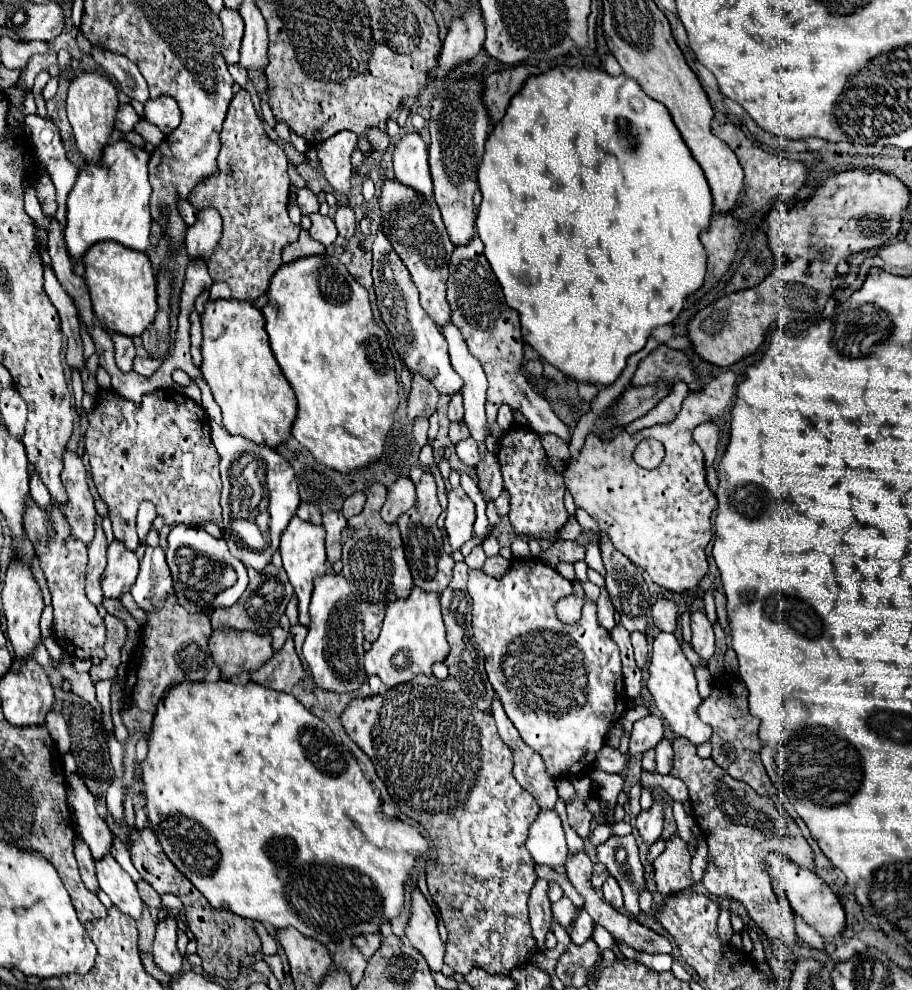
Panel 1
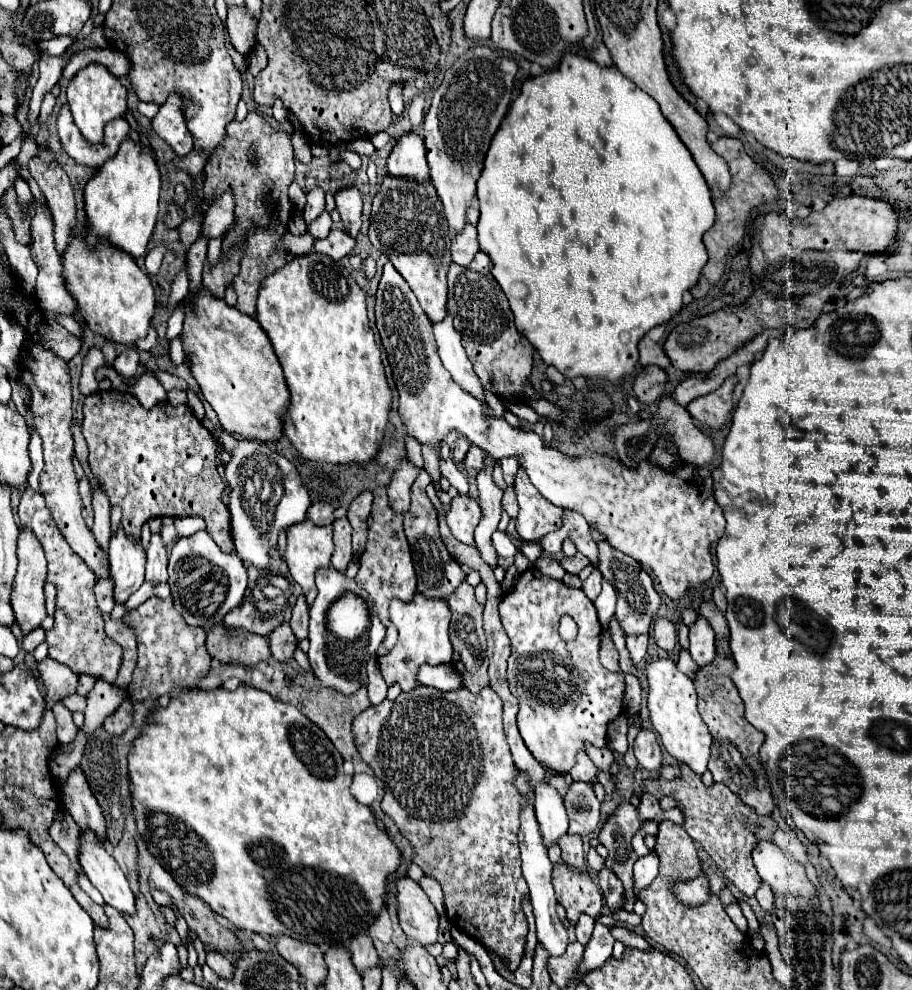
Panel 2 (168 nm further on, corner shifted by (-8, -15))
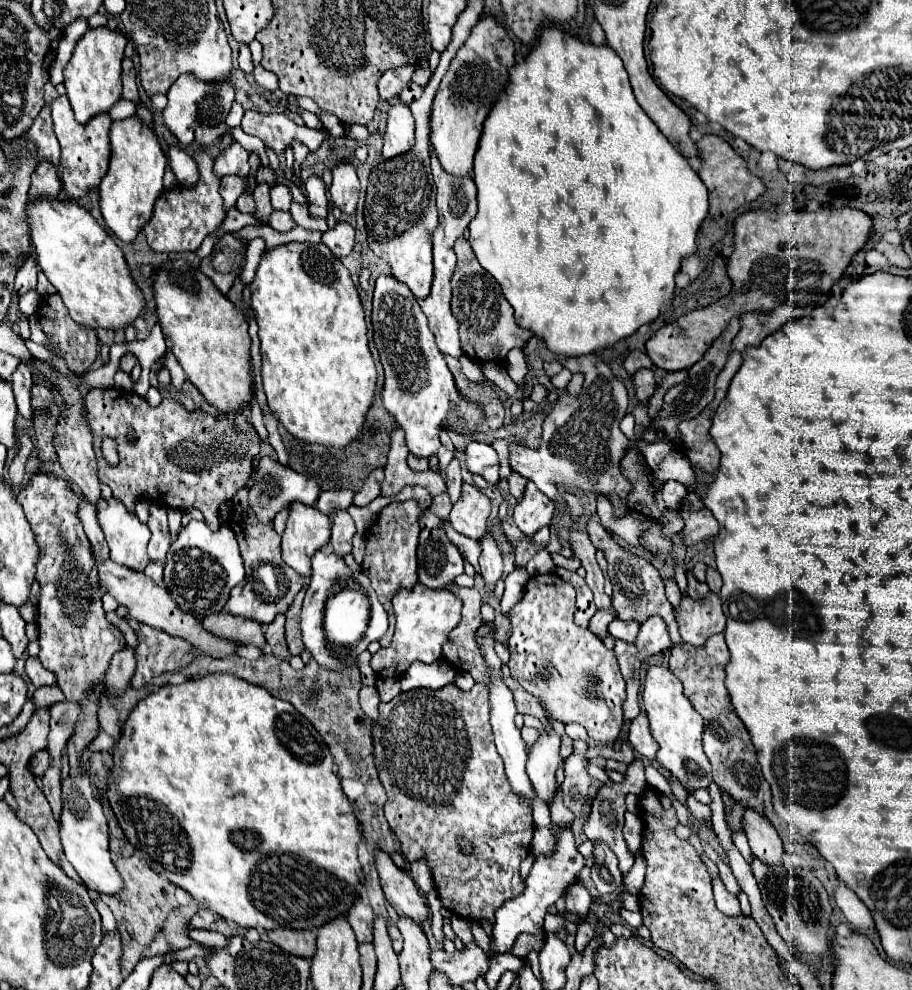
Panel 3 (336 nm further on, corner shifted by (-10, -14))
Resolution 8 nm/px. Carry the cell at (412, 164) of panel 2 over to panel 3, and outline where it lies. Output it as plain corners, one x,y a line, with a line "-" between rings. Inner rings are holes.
393,104
389,108
387,126
383,134
383,158
393,158
395,154
403,154
411,150
415,142
415,120
411,110
405,104

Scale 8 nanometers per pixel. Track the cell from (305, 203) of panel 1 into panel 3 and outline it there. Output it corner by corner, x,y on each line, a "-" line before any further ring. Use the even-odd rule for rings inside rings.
311,176
305,182
305,196
309,202
309,212
313,216
327,216
327,196
325,196
325,184
321,176

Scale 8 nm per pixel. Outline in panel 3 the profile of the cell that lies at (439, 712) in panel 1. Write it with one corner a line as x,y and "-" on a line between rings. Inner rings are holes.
447,684
441,690
427,690
427,688
419,688
419,690
411,690
411,692
401,692
397,698
393,698
391,702
381,702
379,704
379,718
373,722
373,744
375,744
375,766
379,770
379,778
387,790
387,804
385,804
385,818
393,830
393,834
397,836
399,844
401,844
401,852
405,856
405,860
415,862
421,858
427,858
433,880
435,880
435,888
437,894
443,902
443,906
453,912
459,914
465,920
489,920
489,916
495,914
495,910
499,906
503,906
503,902
517,898
519,894
523,894
523,880
519,874
519,864
521,860
529,854
531,848
531,838
533,838
533,820
531,820
531,808
511,790
507,776
505,776
505,768
503,768
503,760
495,748
493,742
493,734
491,734
491,724
489,724
489,704
487,704
487,686
485,684
475,684
469,692
459,690
455,684
-
465,836
471,844
473,844
473,852
469,856
461,854
457,838

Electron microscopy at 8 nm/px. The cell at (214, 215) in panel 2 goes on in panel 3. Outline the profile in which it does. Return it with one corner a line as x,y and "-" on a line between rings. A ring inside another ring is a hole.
223,176
221,178
221,196
223,196
225,210
235,206
237,198
245,192
243,182
245,182
245,178
241,178
241,176

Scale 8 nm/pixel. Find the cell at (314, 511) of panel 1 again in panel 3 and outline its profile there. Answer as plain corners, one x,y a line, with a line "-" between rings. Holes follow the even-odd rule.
341,488
341,490
327,490
321,492
319,500
317,500
317,508
325,510
325,514
331,514
331,510
347,510
353,504
353,490

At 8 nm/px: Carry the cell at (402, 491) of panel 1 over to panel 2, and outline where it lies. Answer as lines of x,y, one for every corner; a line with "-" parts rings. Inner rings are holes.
401,461
401,467
397,467
391,485
387,489
389,493
389,505
393,509
393,513
405,515
409,511
409,495
411,495
411,485
417,479
419,471
409,463
409,461

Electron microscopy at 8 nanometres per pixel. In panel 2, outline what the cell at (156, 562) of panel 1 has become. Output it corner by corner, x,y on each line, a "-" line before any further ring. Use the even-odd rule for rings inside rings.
151,535
151,543
147,549
147,577
145,579
151,585
159,585
159,583
169,581
167,551
165,551
165,545
161,541
161,535

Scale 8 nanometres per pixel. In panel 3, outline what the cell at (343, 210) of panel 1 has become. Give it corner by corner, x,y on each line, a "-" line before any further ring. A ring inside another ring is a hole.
339,160
333,168
333,184
329,188
331,200
341,212
355,214
357,198
359,198
359,178
355,174
355,166
347,160

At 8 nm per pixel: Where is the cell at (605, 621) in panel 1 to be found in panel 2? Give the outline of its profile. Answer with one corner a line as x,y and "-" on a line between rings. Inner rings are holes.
603,581
603,591
599,593
599,597
595,599
595,607
599,613
599,621
603,625
603,629
609,627
609,621
615,615
615,589
611,583

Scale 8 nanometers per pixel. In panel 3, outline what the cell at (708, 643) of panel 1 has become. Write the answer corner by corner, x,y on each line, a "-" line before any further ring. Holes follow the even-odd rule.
709,592
703,600
683,598
679,606
673,608
673,614
679,624
679,634
683,642
693,646
703,646
709,636
719,634
725,628
721,600
713,592

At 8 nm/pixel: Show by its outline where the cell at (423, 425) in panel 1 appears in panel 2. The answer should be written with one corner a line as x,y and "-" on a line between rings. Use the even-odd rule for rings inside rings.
421,469
419,477
415,479
415,483
411,487
411,509
409,509
409,515
405,515
405,535
407,535
407,541
409,541
413,565
415,565
415,571
417,571
417,591
425,597
445,599
465,581
465,573
459,567
459,563
451,557
451,553
447,551
445,543
439,537
437,511
435,511
433,503
429,501
427,493
425,493
425,487
429,483
431,483
431,475
425,469

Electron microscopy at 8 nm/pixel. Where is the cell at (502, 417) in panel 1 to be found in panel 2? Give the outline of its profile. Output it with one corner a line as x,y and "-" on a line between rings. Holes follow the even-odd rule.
485,391
485,395
487,395
487,405
495,411
495,415
499,415
499,417
505,417
507,413
509,413
509,409
507,409
507,405
497,397
497,395
493,395
493,393
487,393

